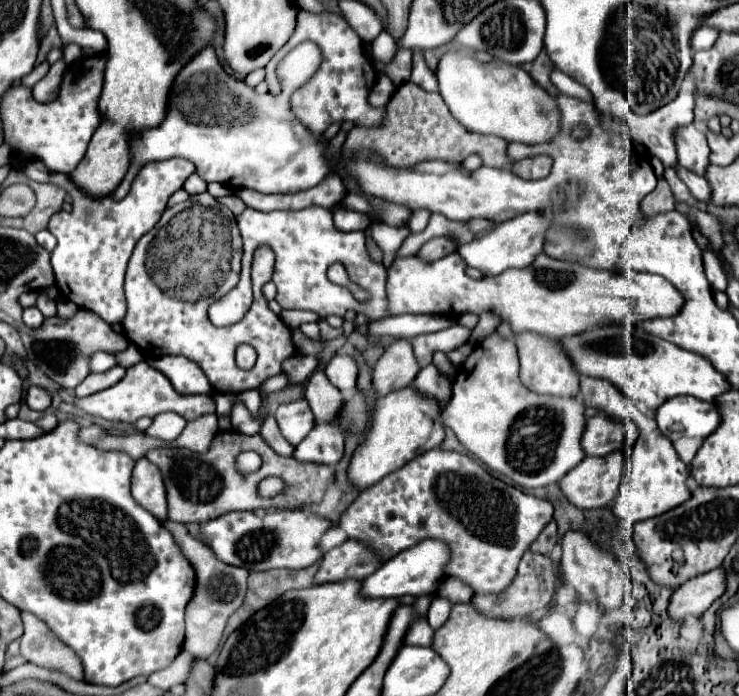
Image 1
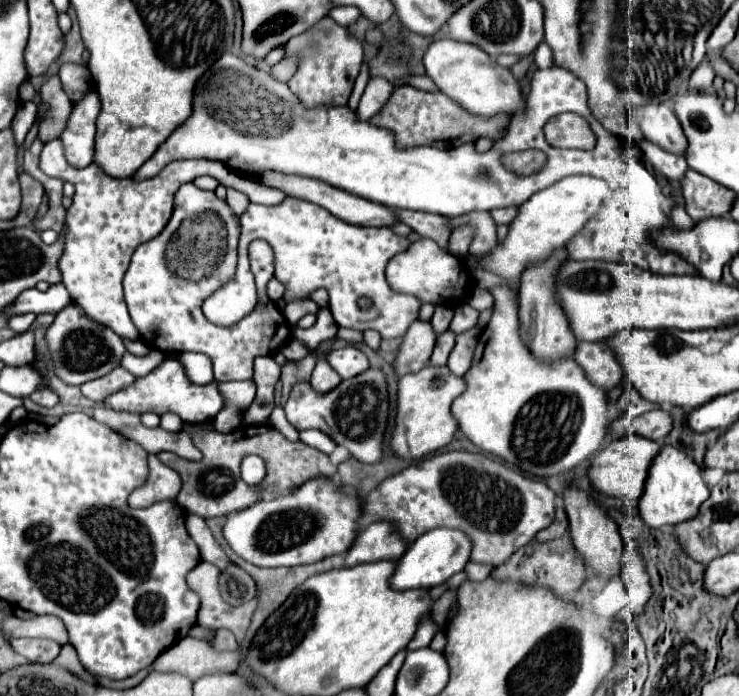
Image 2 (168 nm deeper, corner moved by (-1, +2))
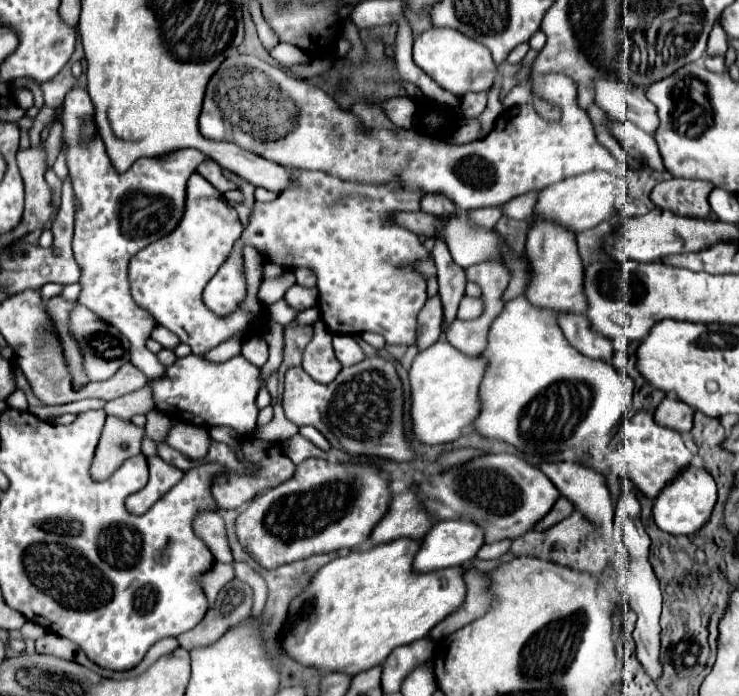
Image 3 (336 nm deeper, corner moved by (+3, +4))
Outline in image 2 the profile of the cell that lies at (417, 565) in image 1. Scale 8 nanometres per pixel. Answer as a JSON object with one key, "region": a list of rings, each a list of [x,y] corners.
{"region":[[[447,527],[431,529],[431,531],[423,533],[417,541],[413,541],[411,547],[407,549],[407,553],[399,559],[397,571],[391,577],[391,587],[405,591],[405,589],[421,589],[421,587],[431,589],[435,585],[441,585],[451,575],[465,569],[471,549],[473,549],[473,543],[463,531],[447,529]]]}

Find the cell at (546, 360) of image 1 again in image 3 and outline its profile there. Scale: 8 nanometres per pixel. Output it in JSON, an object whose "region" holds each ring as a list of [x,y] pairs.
{"region":[[[547,221],[533,223],[527,233],[525,261],[529,269],[525,297],[531,305],[549,309],[553,315],[587,311],[587,301],[583,295],[583,261],[571,231]]]}

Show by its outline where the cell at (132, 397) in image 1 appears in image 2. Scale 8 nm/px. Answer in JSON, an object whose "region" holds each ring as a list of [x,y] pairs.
{"region":[[[165,359],[161,365],[157,365],[147,377],[139,377],[135,385],[111,395],[105,405],[117,411],[131,411],[131,413],[175,413],[179,415],[185,423],[211,423],[217,413],[223,409],[223,395],[219,391],[217,381],[211,381],[207,385],[195,385],[187,379],[185,367],[177,359]]]}

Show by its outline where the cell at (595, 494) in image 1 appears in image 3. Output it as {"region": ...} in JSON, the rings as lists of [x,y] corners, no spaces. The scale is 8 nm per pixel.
{"region":[[[637,413],[627,419],[619,429],[619,435],[613,439],[611,449],[613,447],[621,457],[611,463],[611,471],[633,483],[633,487],[649,499],[655,499],[655,495],[679,473],[679,469],[689,465],[693,459],[693,453],[685,447],[683,437],[677,431],[655,425],[651,413]]]}

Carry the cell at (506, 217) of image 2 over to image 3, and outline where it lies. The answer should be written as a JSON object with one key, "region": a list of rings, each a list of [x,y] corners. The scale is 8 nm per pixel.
{"region":[[[535,191],[519,195],[519,197],[511,199],[511,201],[507,201],[505,205],[501,205],[501,211],[503,211],[505,217],[511,217],[511,219],[527,219],[531,215],[531,211],[533,211],[535,199],[537,199]]]}

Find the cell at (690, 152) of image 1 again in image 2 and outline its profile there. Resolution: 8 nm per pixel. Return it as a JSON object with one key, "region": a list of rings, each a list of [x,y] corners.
{"region":[[[651,103],[629,109],[629,115],[639,125],[643,137],[671,153],[683,155],[687,147],[687,137],[683,137],[683,129],[675,113],[671,113],[669,103]]]}

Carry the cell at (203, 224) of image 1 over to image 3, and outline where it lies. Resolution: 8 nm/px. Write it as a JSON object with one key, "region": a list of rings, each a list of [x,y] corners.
{"region":[[[193,173],[187,181],[185,213],[177,229],[171,235],[165,235],[163,239],[147,245],[129,261],[129,283],[133,301],[145,311],[149,311],[157,325],[167,327],[181,339],[181,343],[187,343],[195,355],[203,355],[205,351],[237,335],[263,335],[269,327],[267,307],[261,305],[257,297],[259,285],[263,281],[265,259],[255,247],[243,249],[247,297],[239,305],[239,309],[229,317],[219,319],[201,301],[205,285],[217,273],[221,263],[229,257],[231,247],[239,239],[241,231],[243,225],[237,217],[237,211],[223,199],[223,195],[209,181],[205,181],[199,173]]]}

